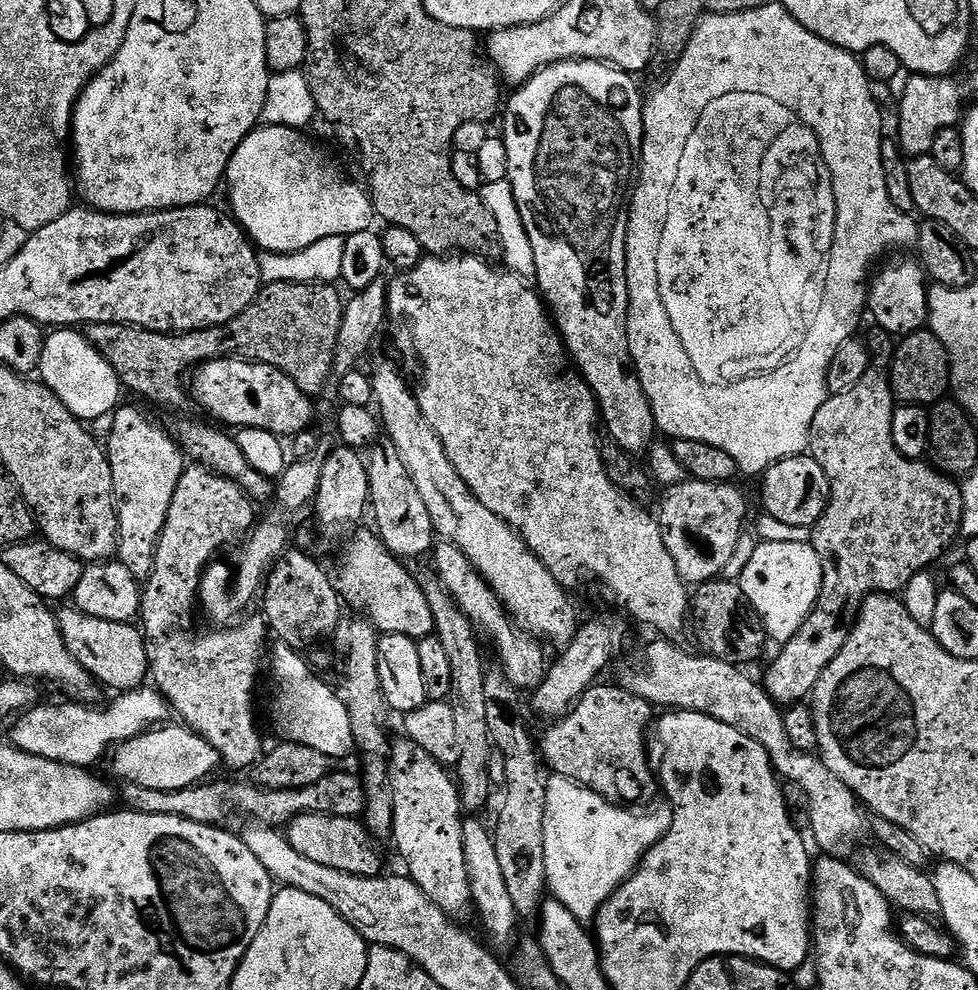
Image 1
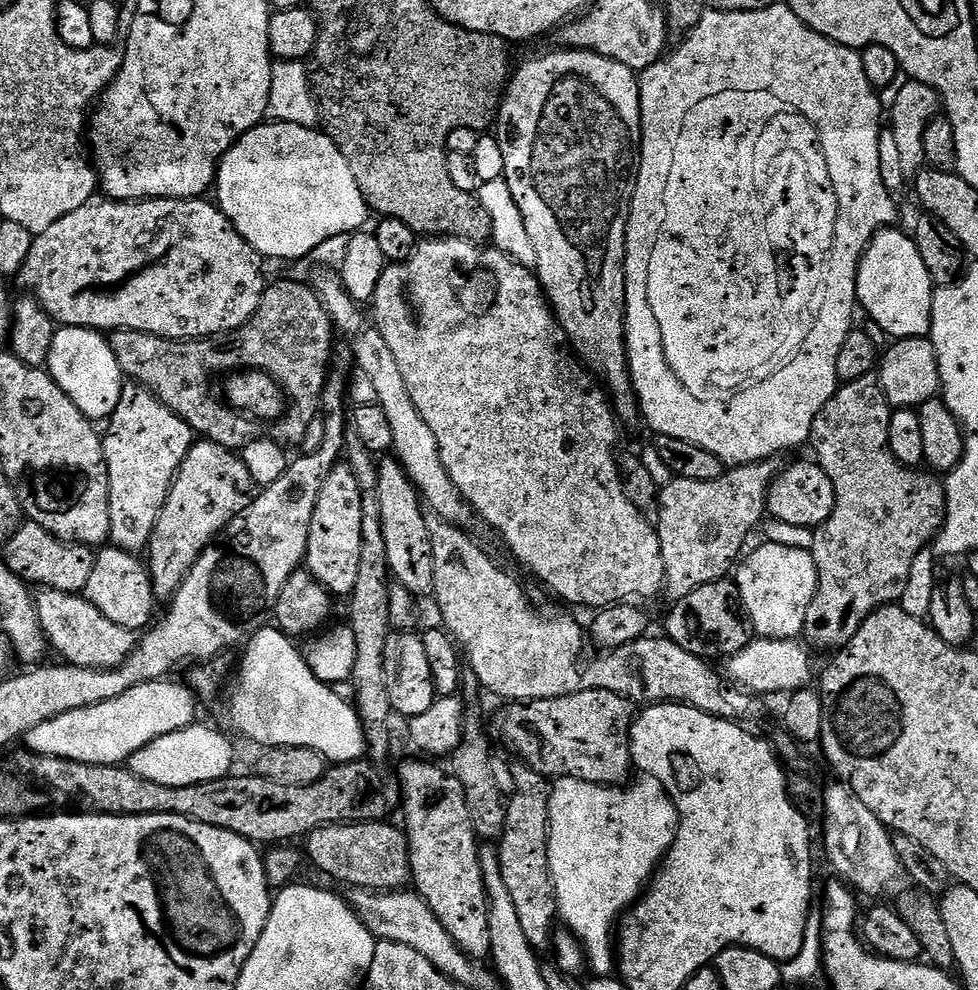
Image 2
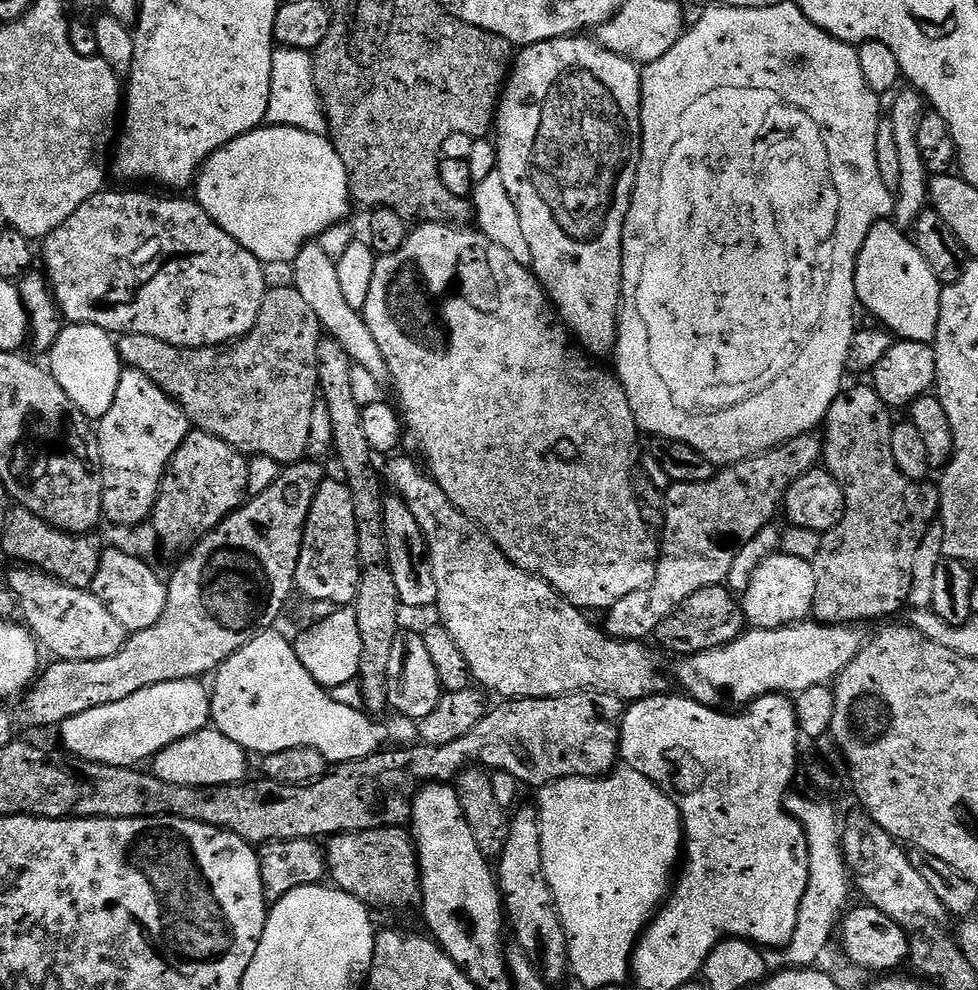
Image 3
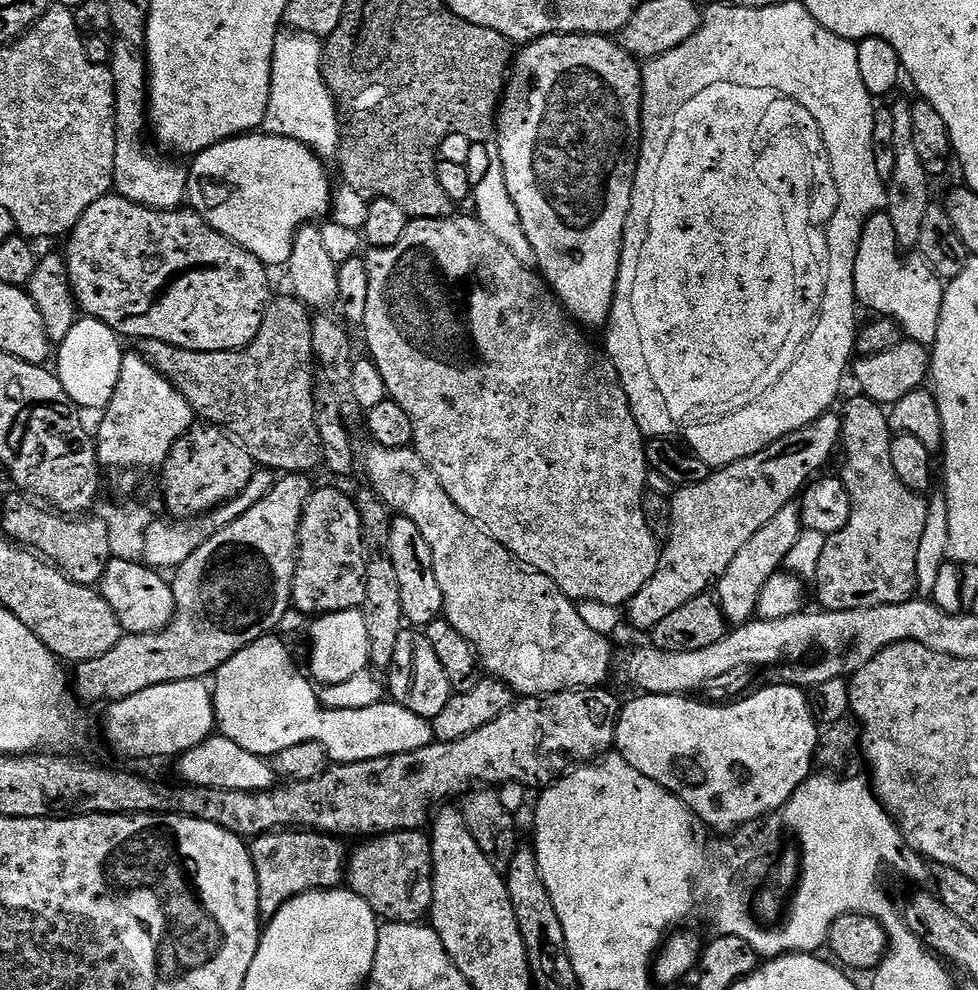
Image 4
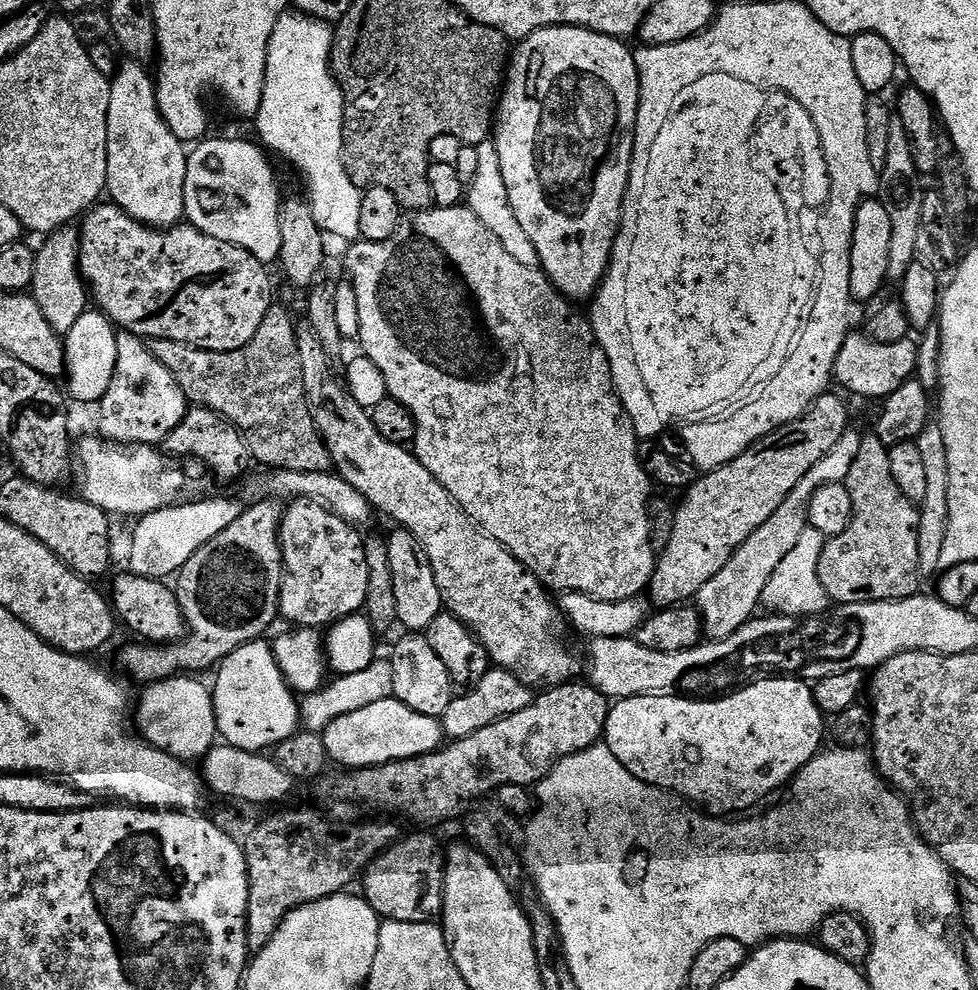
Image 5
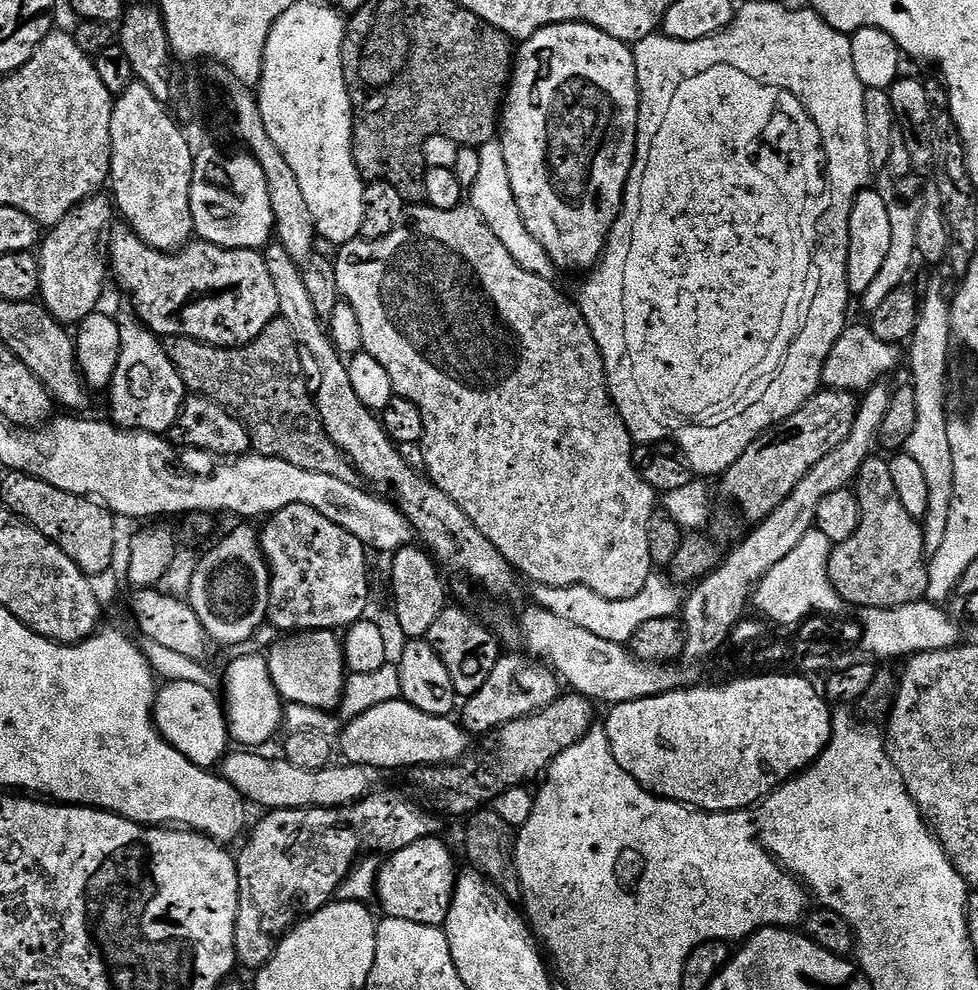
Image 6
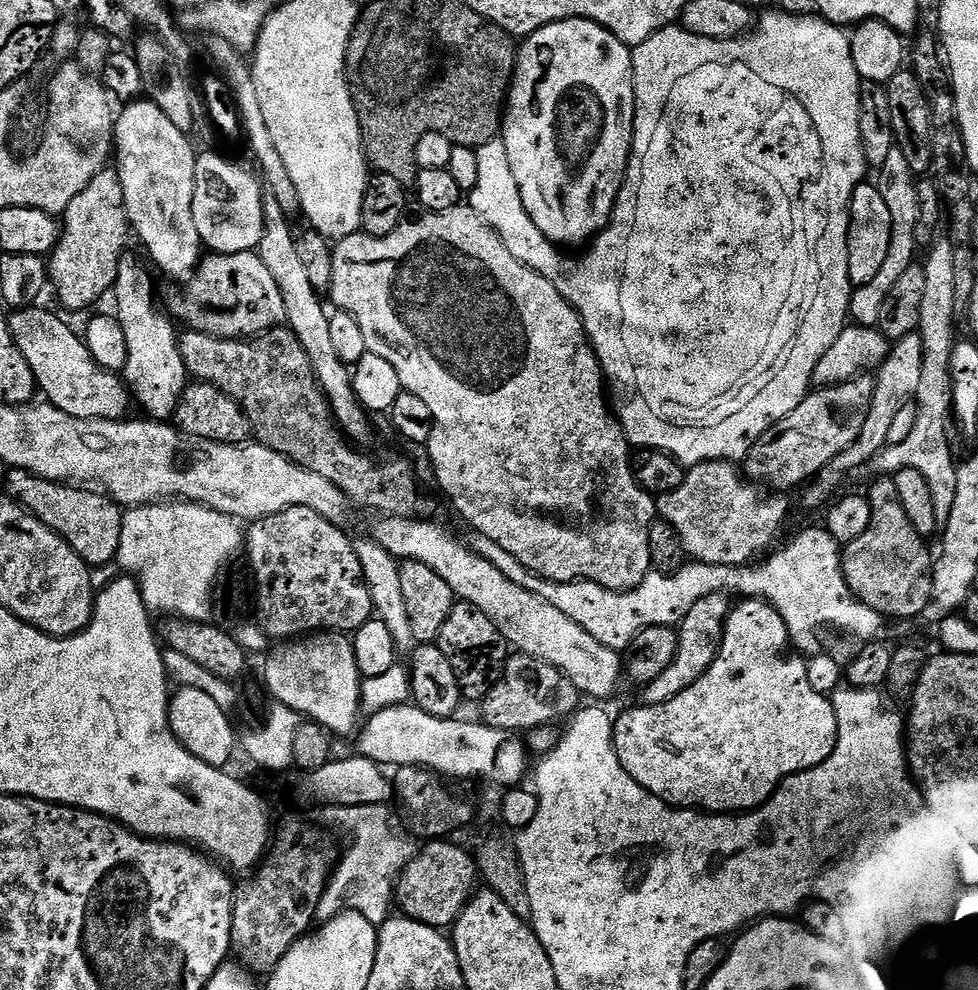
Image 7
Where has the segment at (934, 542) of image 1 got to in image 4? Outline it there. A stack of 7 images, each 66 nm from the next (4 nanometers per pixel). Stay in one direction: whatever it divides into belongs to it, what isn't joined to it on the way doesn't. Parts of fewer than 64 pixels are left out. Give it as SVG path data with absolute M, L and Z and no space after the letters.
M863 394L846 400L843 401L844 412L840 416L844 469L838 472L838 476L850 494L850 522L841 532L825 539L814 577L819 607L830 612L853 612L859 608L901 604L917 595L918 542L922 542L922 530L926 530L928 513L928 500L921 493L902 486L902 478L894 474L894 462L890 458L894 433L888 425L888 412Z

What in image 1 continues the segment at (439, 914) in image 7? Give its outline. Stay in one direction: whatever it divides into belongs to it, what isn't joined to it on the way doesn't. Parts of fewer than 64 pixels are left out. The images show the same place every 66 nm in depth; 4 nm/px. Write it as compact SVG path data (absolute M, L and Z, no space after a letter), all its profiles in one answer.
M304 812L287 825L286 835L290 846L294 846L302 858L311 858L330 870L342 870L355 876L379 876L385 871L384 856L380 853L381 841L370 835L359 819Z

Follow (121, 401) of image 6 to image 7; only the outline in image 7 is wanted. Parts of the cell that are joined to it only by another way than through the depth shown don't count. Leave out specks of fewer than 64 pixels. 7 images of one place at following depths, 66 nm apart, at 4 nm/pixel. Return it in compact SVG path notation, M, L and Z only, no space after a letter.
M132 254L120 259L120 273L114 289L114 315L122 326L122 334L126 334L126 366L122 379L131 399L144 407L145 417L168 422L175 417L176 407L190 383L190 377L182 362L177 325L167 311L160 312L156 305L152 276L144 269L145 261L141 260Z

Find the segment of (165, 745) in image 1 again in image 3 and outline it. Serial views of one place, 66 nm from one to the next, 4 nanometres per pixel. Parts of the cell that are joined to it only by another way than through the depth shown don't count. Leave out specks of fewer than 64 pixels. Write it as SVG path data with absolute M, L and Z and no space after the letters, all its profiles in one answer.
M209 726L190 738L182 738L166 750L162 750L151 761L150 771L162 782L174 782L174 786L222 786L223 784L243 784L248 772L249 753L238 742L230 742L222 734Z

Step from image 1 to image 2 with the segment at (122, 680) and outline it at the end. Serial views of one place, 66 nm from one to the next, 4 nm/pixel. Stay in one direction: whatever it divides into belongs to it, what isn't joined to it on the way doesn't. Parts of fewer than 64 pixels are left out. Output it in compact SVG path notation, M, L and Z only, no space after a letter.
M46 588L37 591L34 599L44 635L51 647L60 651L61 661L77 664L80 668L119 668L136 649L137 633L126 626L118 626L118 622L110 622L110 618L83 594Z

